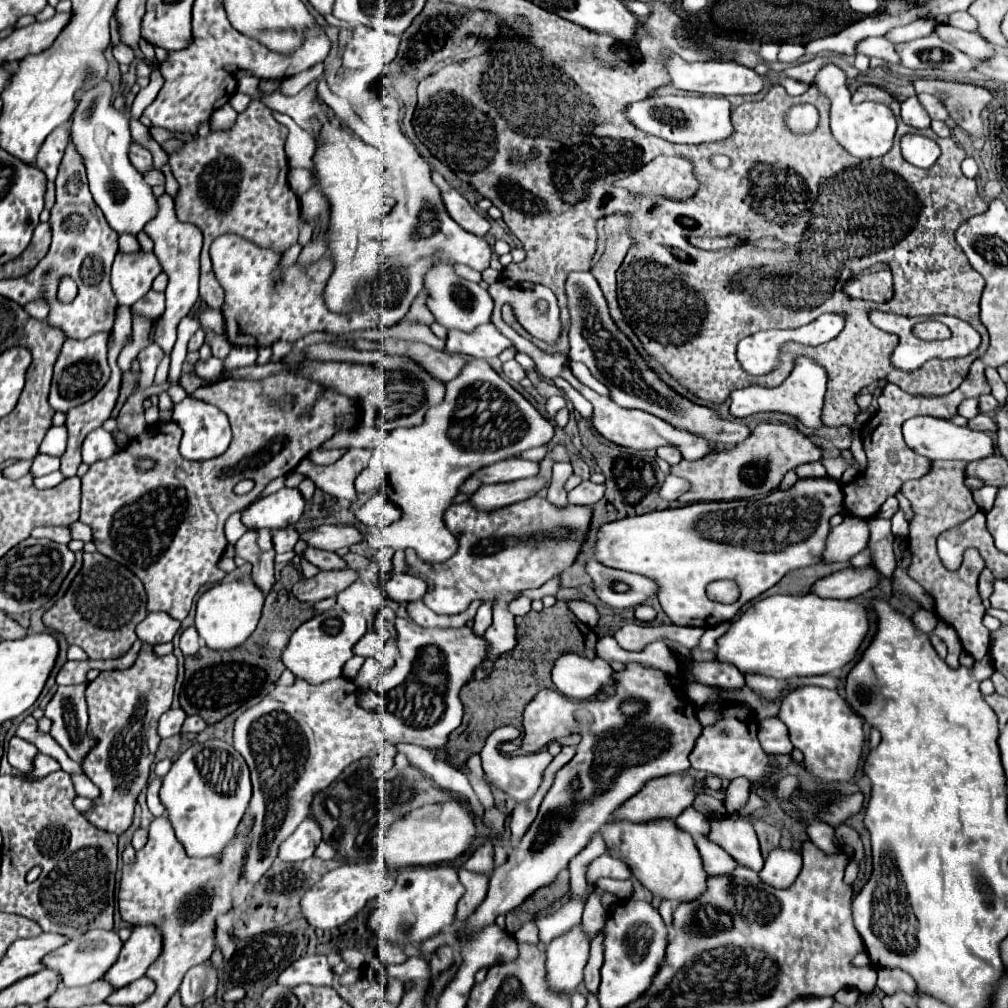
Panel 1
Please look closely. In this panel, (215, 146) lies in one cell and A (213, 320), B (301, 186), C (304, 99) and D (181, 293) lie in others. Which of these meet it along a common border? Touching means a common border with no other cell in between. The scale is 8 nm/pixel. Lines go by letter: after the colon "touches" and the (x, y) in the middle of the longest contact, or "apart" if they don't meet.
A: touches (213, 308)
B: touches (289, 185)
C: touches (265, 104)
D: touches (201, 241)

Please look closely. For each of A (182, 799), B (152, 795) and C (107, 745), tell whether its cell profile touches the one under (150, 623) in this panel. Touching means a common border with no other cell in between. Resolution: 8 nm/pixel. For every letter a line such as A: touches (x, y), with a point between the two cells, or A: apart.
A: apart
B: apart
C: touches (148, 643)

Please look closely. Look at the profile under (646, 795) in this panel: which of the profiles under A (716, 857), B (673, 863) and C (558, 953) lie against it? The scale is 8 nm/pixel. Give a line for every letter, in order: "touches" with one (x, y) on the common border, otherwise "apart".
A: apart
B: touches (642, 822)
C: apart

